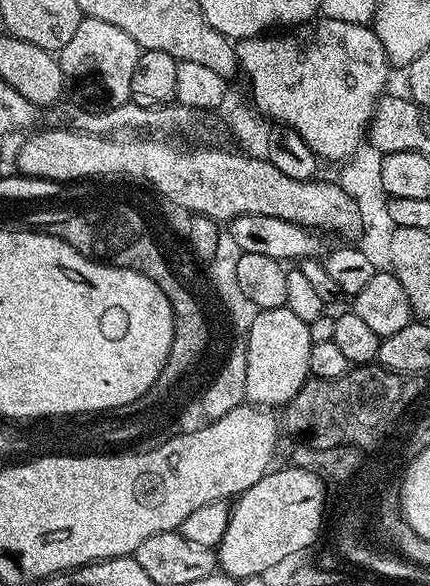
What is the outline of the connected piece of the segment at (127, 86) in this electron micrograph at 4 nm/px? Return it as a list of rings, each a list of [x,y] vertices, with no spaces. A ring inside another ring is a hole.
[[[84,17],[77,25],[77,33],[57,52],[57,58],[64,76],[68,80],[83,79],[86,75],[96,75],[101,86],[107,90],[106,102],[112,107],[132,102],[133,69],[137,66],[137,57],[141,48],[125,29],[109,25],[109,21],[97,21]]]

